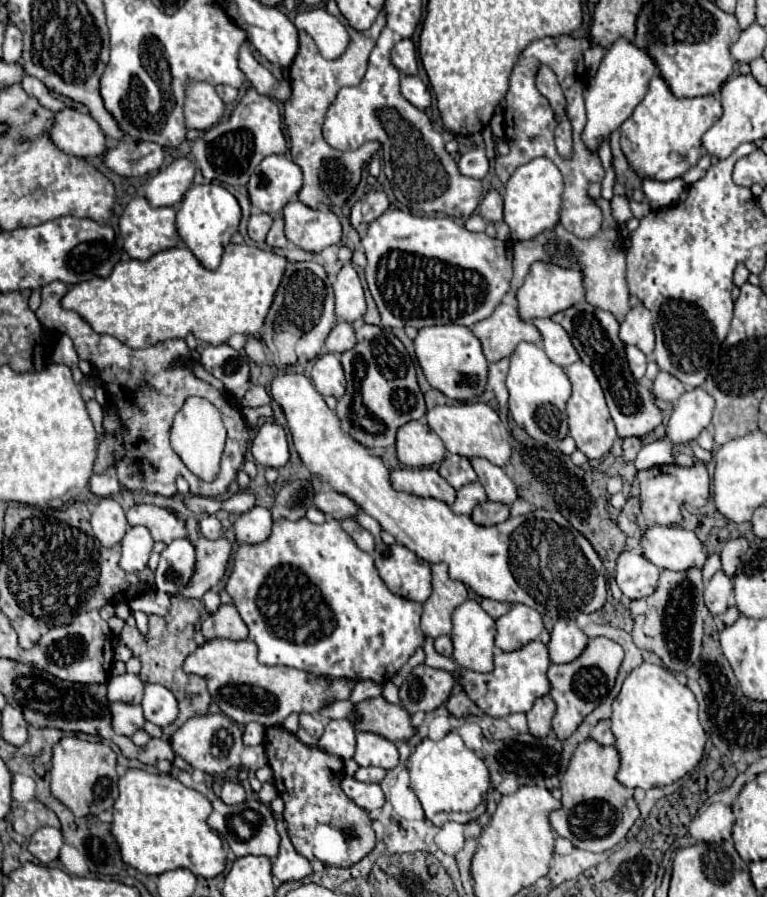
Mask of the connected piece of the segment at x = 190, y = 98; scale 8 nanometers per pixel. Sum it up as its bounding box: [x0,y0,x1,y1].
[185,82,227,130]

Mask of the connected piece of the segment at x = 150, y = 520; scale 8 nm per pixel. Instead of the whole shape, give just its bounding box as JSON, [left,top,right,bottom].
[127,504,187,542]

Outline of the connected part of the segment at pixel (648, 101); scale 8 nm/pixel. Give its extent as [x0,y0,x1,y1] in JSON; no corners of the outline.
[621,74,723,180]

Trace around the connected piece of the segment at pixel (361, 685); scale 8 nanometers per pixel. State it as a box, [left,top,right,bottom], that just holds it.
[349,680,381,704]

